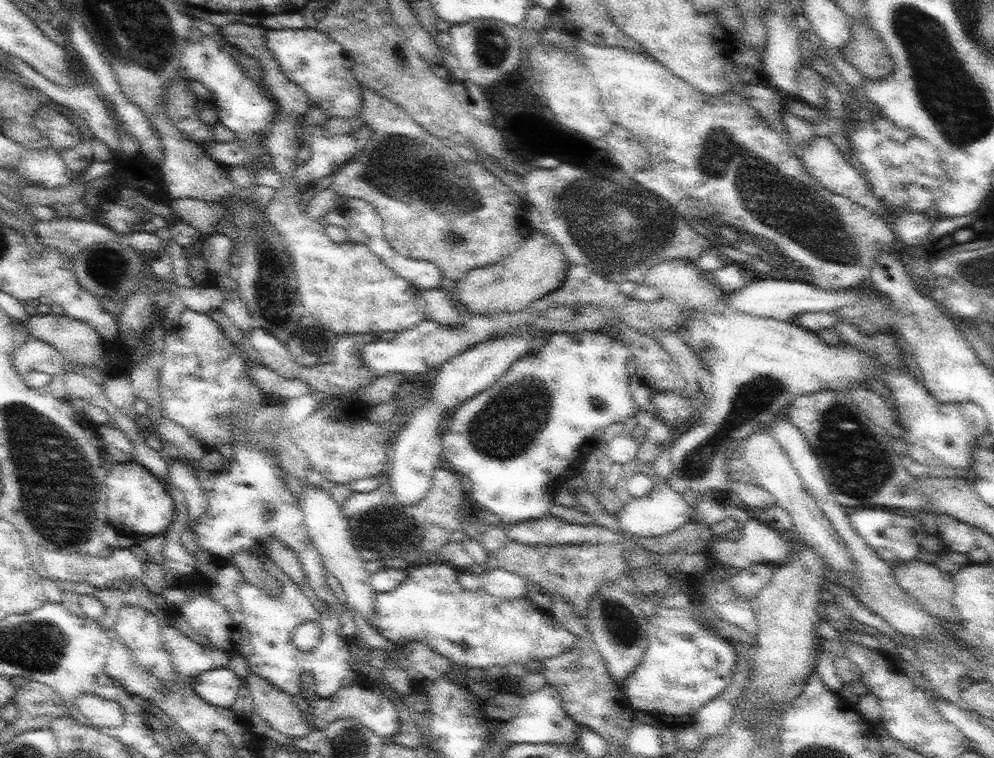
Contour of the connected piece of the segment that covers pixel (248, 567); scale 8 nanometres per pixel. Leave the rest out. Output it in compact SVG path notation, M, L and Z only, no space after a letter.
M254 551L237 552L231 556L230 562L239 567L245 581L262 589L264 593L270 596L282 593L282 584L268 572L261 556L258 556Z

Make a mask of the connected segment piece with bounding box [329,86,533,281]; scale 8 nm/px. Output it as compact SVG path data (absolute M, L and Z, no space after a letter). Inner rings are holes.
M361 86L362 92L362 109L360 109L360 120L364 121L366 125L373 130L372 136L362 145L358 155L354 160L348 162L346 166L342 166L340 170L337 170L332 174L332 182L330 186L332 190L336 189L338 196L345 195L348 198L362 198L367 200L376 208L378 214L382 216L382 220L385 224L384 235L388 240L388 244L394 251L400 253L403 257L410 259L416 259L421 261L434 262L436 266L442 272L443 278L450 278L450 280L460 281L466 277L470 271L481 266L488 266L498 262L498 260L504 260L504 257L514 254L514 250L518 250L519 246L522 246L522 242L530 236L532 232L532 226L530 225L530 211L526 209L522 202L523 200L518 196L508 184L502 182L500 177L492 173L487 168L487 163L483 164L480 160L475 159L460 149L453 149L445 146L442 139L434 136L429 130L426 130L423 126L420 126L419 122L416 122L401 106L398 106L394 101L386 97L382 97L378 93L374 92L370 88Z

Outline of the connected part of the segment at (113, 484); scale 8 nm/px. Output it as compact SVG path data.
M130 459L125 463L113 462L106 477L106 500L108 524L113 526L119 536L136 539L143 534L155 535L169 528L176 510L174 500L160 477L148 471L142 464Z

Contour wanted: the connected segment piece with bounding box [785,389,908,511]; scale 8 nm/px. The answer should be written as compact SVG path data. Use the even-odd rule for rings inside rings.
M848 390L802 394L791 402L785 415L810 442L840 504L860 510L874 506L900 509L900 472L908 470L894 452L890 437L860 410Z

